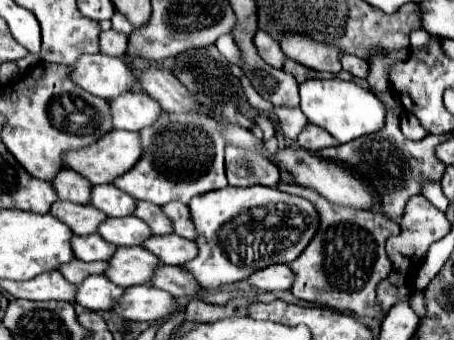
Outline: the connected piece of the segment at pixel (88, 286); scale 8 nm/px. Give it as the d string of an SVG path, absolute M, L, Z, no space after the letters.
M90 275L78 287L76 303L90 311L112 311L116 301L124 295L124 289L114 285L104 275Z

